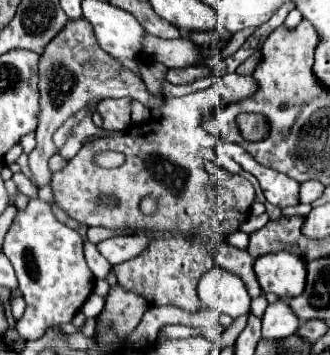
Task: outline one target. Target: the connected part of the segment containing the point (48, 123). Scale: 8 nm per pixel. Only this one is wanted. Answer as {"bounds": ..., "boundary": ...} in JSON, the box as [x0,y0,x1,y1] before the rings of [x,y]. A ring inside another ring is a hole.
{"bounds":[28,19,162,187],"boundary":[[[86,19],[70,21],[66,29],[62,29],[44,49],[40,59],[40,99],[42,99],[42,111],[40,111],[40,131],[36,133],[36,147],[28,155],[30,157],[30,169],[36,179],[38,187],[44,187],[50,183],[50,169],[48,159],[56,153],[56,147],[52,143],[54,131],[76,111],[88,107],[94,99],[106,99],[106,97],[132,97],[140,101],[144,107],[160,107],[162,99],[156,99],[148,93],[144,81],[126,69],[118,59],[106,55],[102,47],[98,47],[94,29]],[[68,75],[70,79],[66,79]]]}

